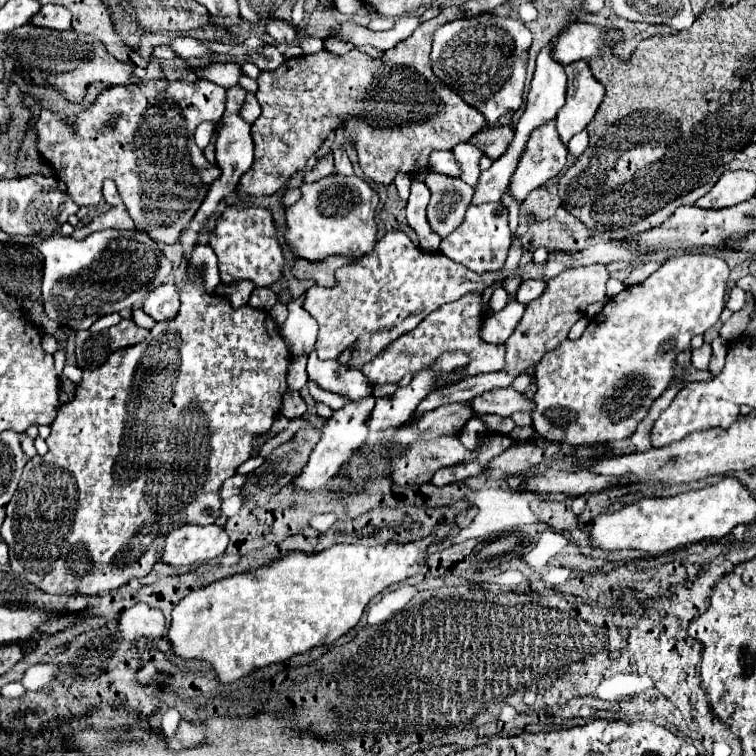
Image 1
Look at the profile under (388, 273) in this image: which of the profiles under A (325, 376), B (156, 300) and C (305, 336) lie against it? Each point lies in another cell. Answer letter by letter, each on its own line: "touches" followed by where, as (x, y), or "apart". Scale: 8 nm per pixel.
A: touches (321, 358)
B: apart
C: touches (313, 317)

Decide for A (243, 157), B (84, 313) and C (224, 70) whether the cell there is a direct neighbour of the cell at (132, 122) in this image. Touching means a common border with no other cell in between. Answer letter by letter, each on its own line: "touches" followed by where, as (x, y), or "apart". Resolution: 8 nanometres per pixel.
A: touches (201, 202)
B: touches (147, 235)
C: touches (213, 82)

